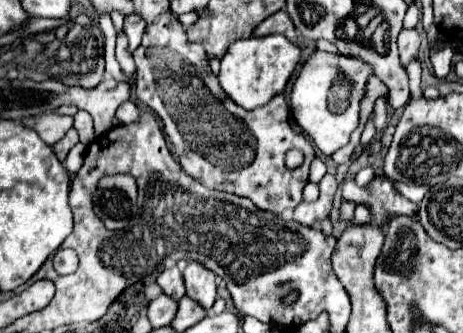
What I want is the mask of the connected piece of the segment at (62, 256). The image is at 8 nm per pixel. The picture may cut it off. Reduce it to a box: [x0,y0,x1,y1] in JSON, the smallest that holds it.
[53,250,79,276]

